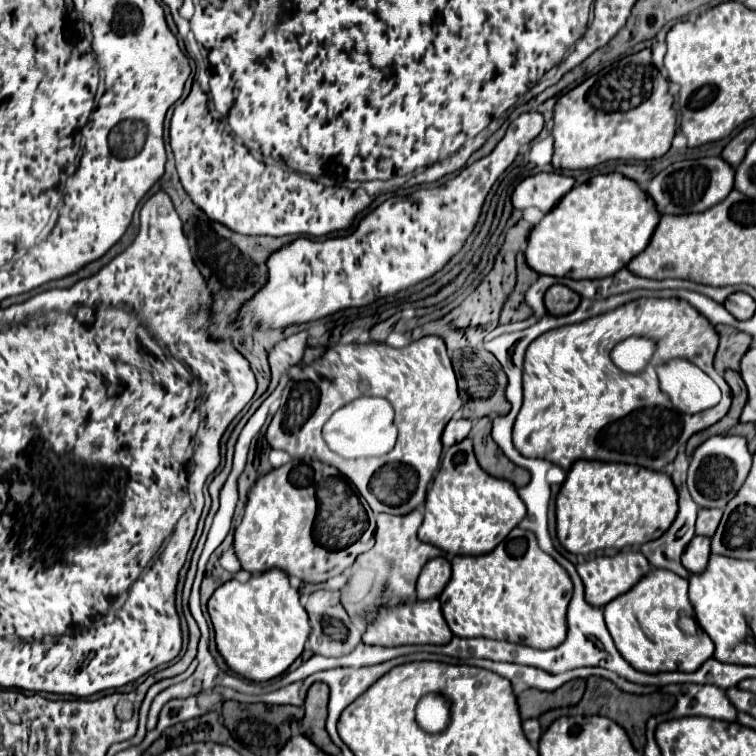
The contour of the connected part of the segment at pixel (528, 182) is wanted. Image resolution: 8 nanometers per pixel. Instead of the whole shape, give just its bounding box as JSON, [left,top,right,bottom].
[512,174,574,214]

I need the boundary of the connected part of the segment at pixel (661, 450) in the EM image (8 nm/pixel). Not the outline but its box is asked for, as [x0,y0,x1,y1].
[514,298,732,470]

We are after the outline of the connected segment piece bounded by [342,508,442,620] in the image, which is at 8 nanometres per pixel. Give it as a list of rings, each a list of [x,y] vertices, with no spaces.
[[[416,508],[406,516],[394,516],[394,514],[378,514],[378,526],[376,526],[376,544],[368,552],[360,554],[356,562],[350,568],[350,582],[342,590],[342,602],[348,614],[352,616],[364,616],[366,620],[372,618],[378,604],[388,602],[404,602],[410,596],[414,596],[416,578],[422,570],[422,566],[430,560],[442,554],[440,548],[420,542],[418,540],[418,528],[422,524],[422,510]]]

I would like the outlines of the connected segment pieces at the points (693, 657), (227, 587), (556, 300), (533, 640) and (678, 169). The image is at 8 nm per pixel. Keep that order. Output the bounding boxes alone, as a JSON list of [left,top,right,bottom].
[[604,568,714,672],[208,570,310,682],[544,286,582,316],[440,528,572,648],[646,158,734,214]]

